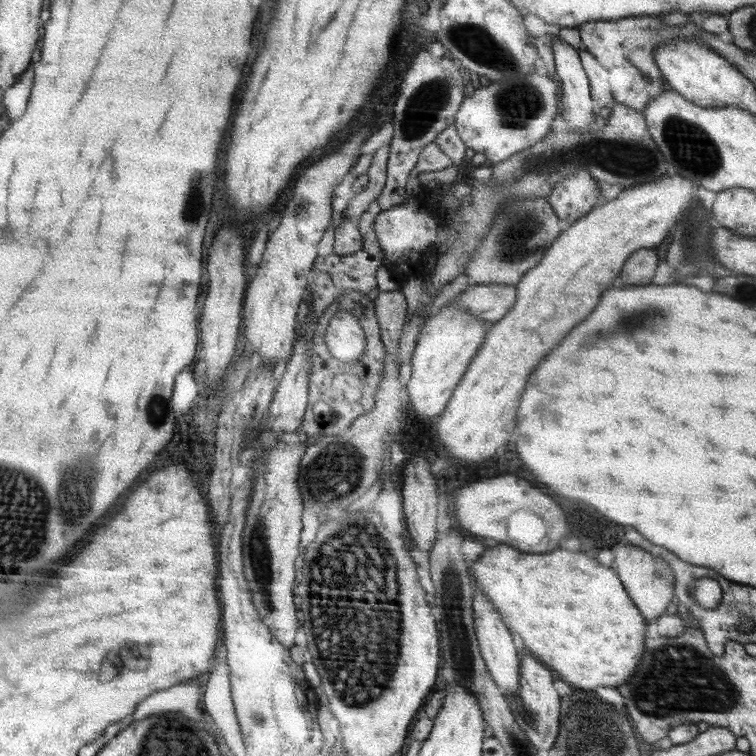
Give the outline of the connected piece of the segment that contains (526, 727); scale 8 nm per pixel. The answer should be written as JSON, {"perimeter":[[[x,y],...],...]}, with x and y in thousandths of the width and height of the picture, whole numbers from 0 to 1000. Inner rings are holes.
{"perimeter":[[[692,865],[689,870],[689,881],[687,881],[687,907],[684,907],[684,918],[673,921],[665,918],[671,923],[671,934],[676,939],[676,947],[681,952],[681,960],[689,963],[689,968],[694,971],[697,981],[702,981],[702,987],[708,987],[716,997],[724,997],[737,974],[739,974],[739,934],[742,934],[742,923],[731,910],[731,892],[726,884],[721,884],[716,876],[710,876],[705,868]]]}

